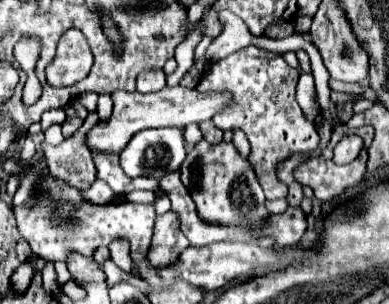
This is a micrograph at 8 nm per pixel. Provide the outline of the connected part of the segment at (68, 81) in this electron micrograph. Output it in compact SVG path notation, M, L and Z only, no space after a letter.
M70 28L58 42L58 52L52 64L46 68L46 78L52 86L74 86L88 76L92 64L92 52L84 34Z

